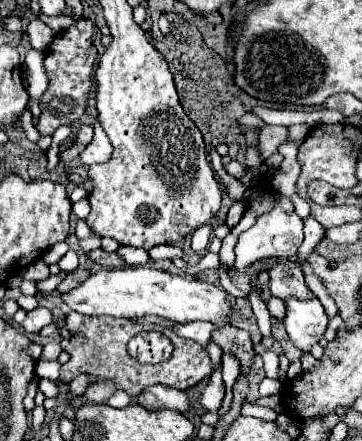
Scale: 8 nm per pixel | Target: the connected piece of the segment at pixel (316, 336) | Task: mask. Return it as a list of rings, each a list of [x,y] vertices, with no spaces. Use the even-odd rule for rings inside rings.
[[[318,298],[312,300],[286,300],[286,318],[284,318],[284,326],[286,332],[290,336],[290,342],[300,350],[300,352],[312,352],[312,346],[318,344],[324,338],[324,332],[328,330],[328,316],[320,304]]]

